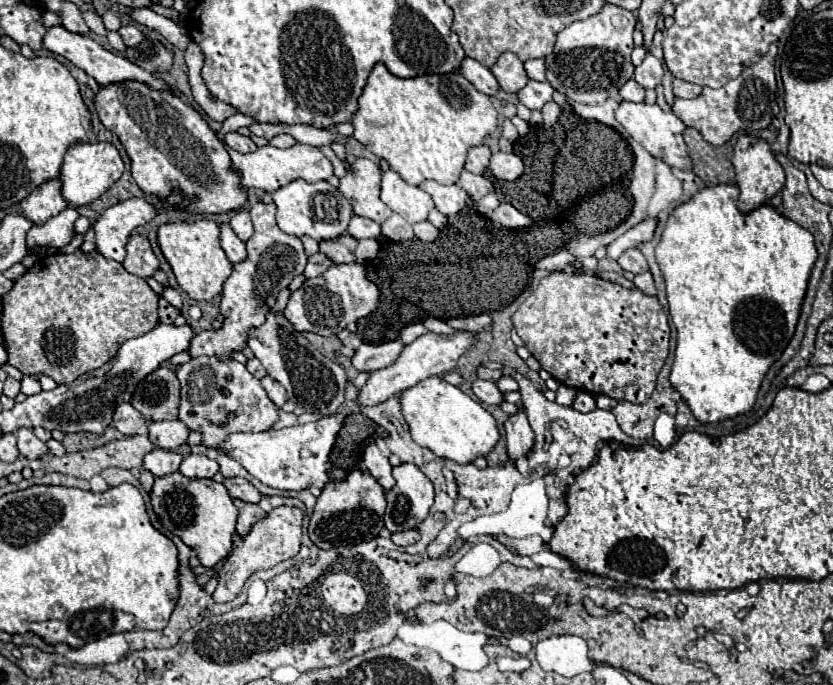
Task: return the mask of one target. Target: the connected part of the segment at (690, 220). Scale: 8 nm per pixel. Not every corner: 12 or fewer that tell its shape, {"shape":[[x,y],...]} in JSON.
{"shape":[[734,184],[656,246],[698,422],[748,412],[794,336],[814,236]]}

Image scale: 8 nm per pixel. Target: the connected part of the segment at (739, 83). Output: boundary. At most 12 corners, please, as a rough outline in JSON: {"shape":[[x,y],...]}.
{"shape":[[770,52],[672,112],[712,146],[778,116]]}

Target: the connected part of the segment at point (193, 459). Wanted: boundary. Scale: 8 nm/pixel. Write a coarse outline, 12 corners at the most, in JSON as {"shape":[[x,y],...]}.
{"shape":[[184,456],[178,472],[186,478],[212,478],[218,464],[208,456]]}

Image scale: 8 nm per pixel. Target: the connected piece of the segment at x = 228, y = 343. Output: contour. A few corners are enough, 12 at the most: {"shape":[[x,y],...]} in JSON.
{"shape":[[276,206],[250,210],[248,258],[224,282],[224,326],[190,340],[190,358],[228,362],[304,272],[300,238]]}

